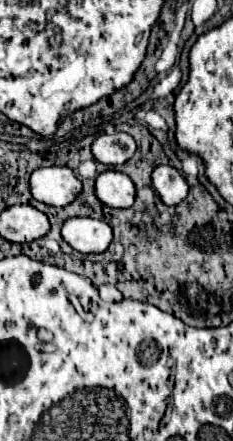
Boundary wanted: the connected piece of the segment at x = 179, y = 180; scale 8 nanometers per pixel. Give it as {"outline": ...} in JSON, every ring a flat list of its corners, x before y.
{"outline":[[157,166,153,170,153,186,167,206,177,206,189,194,185,178,173,166]]}

